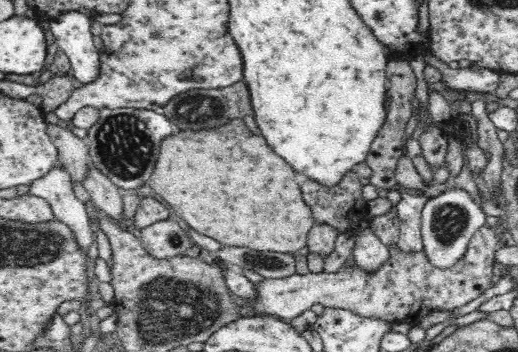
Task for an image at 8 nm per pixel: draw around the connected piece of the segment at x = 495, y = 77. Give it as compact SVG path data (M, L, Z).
M429 52L424 55L424 60L427 65L431 64L442 72L442 81L453 90L495 92L500 83L500 73L475 63L466 68L452 69L429 55Z

